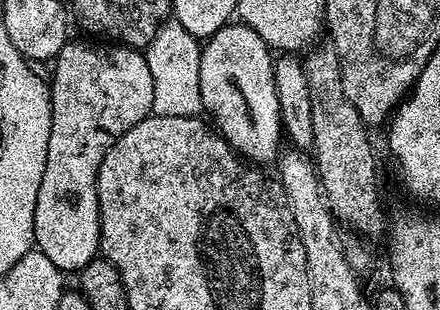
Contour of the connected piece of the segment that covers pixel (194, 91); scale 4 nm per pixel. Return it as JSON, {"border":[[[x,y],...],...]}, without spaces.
{"border":[[[167,21],[144,48],[148,70],[152,72],[153,114],[164,117],[198,117],[203,114],[200,95],[200,59],[202,47],[192,33],[178,22]]]}

